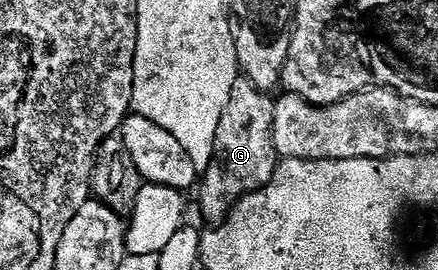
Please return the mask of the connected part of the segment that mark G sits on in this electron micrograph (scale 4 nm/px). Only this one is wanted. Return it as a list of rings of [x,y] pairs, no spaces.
[[[240,79],[232,83],[224,115],[220,115],[220,127],[216,127],[214,157],[201,174],[196,189],[198,209],[204,220],[214,221],[210,223],[227,220],[231,209],[243,197],[263,189],[274,177],[274,171],[280,164],[272,139],[274,103],[275,98],[269,92],[256,88],[250,81]]]

